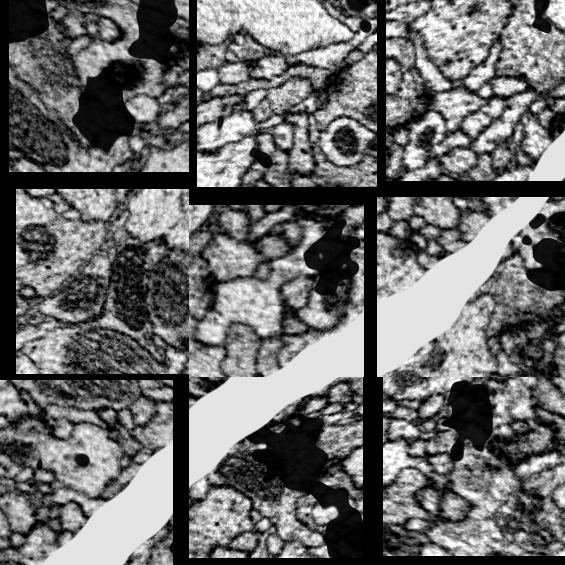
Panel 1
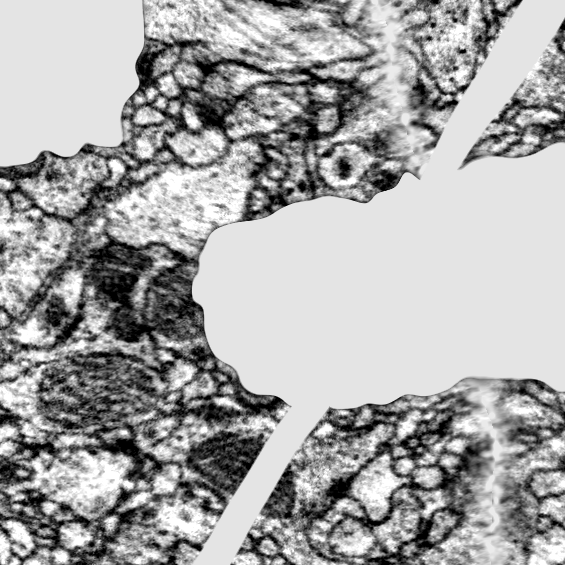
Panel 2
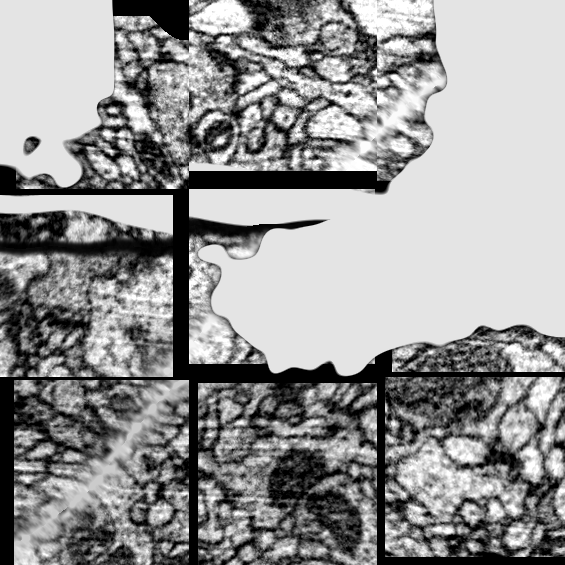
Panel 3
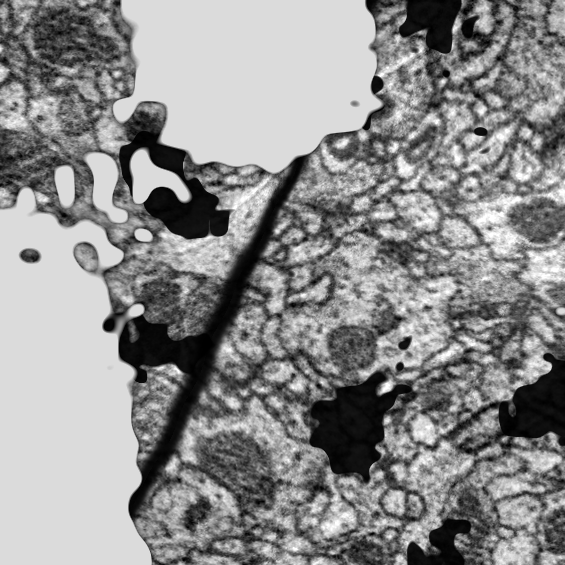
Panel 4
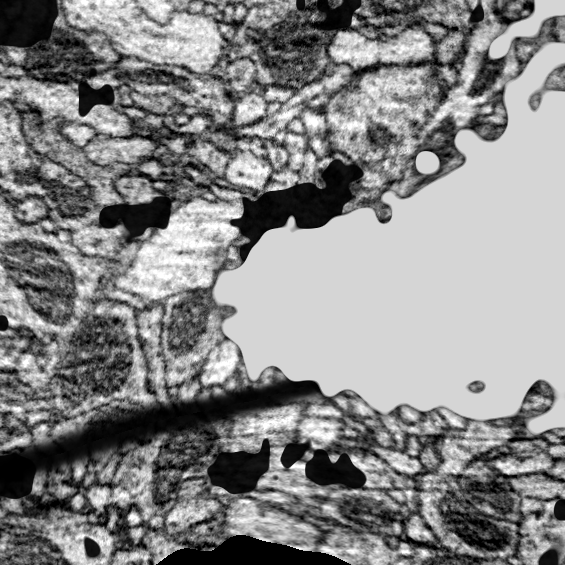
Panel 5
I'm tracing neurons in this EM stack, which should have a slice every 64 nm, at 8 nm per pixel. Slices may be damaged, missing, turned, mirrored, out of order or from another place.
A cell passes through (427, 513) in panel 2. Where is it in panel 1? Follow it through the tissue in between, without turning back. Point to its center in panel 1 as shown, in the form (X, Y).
(387, 459)

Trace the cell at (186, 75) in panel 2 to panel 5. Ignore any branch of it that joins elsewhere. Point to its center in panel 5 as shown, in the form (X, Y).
(251, 108)

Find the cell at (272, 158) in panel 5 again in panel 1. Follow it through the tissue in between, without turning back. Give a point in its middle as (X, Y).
(283, 133)

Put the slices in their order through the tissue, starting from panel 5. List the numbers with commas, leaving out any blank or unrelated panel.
5, 3, 4, 1, 2

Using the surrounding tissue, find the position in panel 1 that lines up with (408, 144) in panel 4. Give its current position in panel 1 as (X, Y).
(413, 133)

